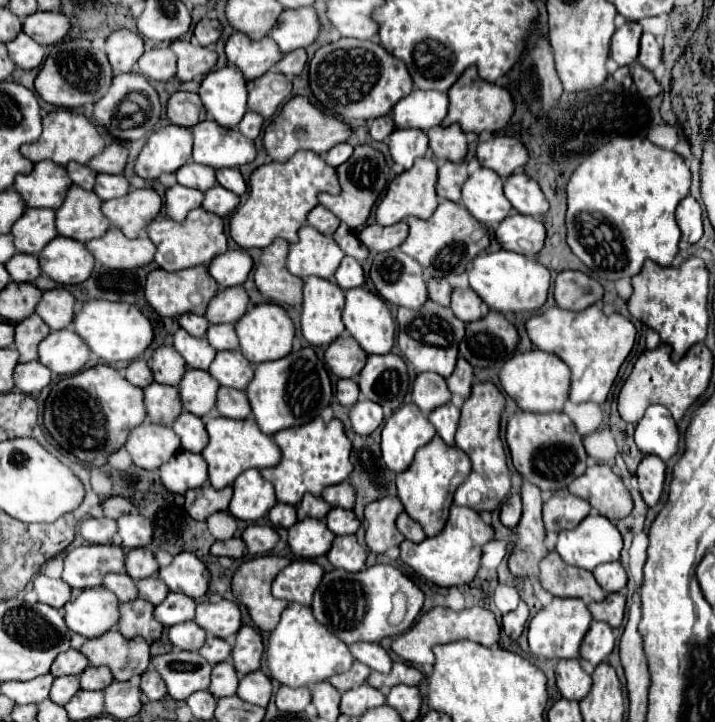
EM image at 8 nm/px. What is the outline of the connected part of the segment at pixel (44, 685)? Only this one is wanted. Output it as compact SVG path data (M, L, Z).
M45 674L37 680L27 682L5 682L1 684L1 692L15 700L17 704L39 704L41 700L49 698L49 690L53 684L53 676Z

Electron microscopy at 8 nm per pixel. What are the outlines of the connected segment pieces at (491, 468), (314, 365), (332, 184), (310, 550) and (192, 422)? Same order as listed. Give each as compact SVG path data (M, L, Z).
M477 382L471 390L471 396L465 400L461 408L459 428L455 434L455 446L459 446L461 450L469 454L473 468L471 468L471 474L455 492L455 504L459 506L469 506L477 512L483 512L483 510L493 512L499 504L505 502L509 494L511 478L509 478L505 448L499 436L503 408L505 408L505 396L493 382Z
M301 348L289 356L273 362L263 362L255 368L255 376L247 388L247 398L253 408L253 418L259 428L273 436L279 430L301 426L311 422L321 414L321 390L323 390L323 408L331 402L331 380L325 364L315 356L313 348Z
M299 150L289 162L269 162L259 166L249 178L249 198L241 204L229 222L229 234L241 248L267 248L275 238L297 242L297 230L307 222L307 212L317 206L317 194L339 192L337 172L321 156Z
M299 520L289 528L287 542L297 558L317 558L329 552L335 534L329 532L325 520Z
M181 412L181 416L173 424L173 430L181 438L183 450L201 452L207 446L209 436L207 436L205 424L201 422L201 418L197 418L197 416L189 414L189 412Z

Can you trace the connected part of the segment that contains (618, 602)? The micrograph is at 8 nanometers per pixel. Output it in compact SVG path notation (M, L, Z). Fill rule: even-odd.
M615 592L607 594L603 602L591 602L589 612L593 614L593 620L601 620L613 628L619 628L625 616L625 604L627 604L625 592Z

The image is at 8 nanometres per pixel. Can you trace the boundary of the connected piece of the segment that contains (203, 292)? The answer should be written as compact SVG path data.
M157 268L147 276L145 298L159 316L177 318L185 312L193 312L193 314L203 316L209 300L217 294L217 290L219 290L219 284L209 276L207 268L185 268L181 272L165 272L165 270Z

